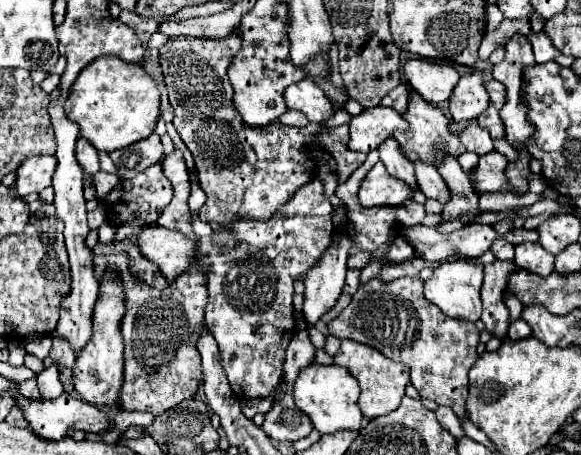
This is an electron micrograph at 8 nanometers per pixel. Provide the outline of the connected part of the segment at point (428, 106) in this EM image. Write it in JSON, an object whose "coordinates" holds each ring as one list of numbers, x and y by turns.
{"coordinates":[[408,87,408,95,410,95,410,99,408,99,408,109,406,109,406,113,404,113,402,117,410,123,410,127,408,127,408,131,396,131,396,135,394,135,394,139,400,143,400,149,408,155,408,159,410,159,410,161,422,159,422,161,426,161,426,163,436,165,432,153,434,153,434,143,436,143,438,139,442,139,442,143,444,143,442,147,446,147,452,155,464,153,466,147,460,143,460,139,458,139,456,135,452,135,452,133,448,131,448,119,444,117,444,113,442,113,436,105,420,99,420,95,416,95,416,91,412,91,412,87]]}

